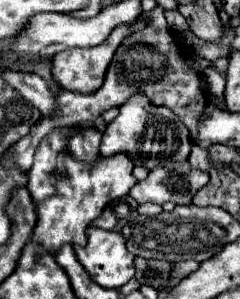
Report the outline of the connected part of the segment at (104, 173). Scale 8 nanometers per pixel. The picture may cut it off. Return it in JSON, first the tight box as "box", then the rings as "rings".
{"box":[28,129,136,253],"rings":[[[58,129],[52,131],[46,139],[44,145],[40,145],[40,149],[36,151],[34,157],[34,165],[30,169],[30,181],[28,181],[28,191],[36,209],[36,227],[32,233],[30,241],[50,241],[48,251],[50,253],[58,253],[64,245],[86,245],[88,237],[86,237],[86,227],[100,217],[102,209],[114,201],[124,197],[132,185],[136,183],[134,175],[132,175],[132,161],[124,155],[116,155],[110,159],[100,159],[100,165],[92,165],[92,169],[88,169],[86,165],[80,165],[80,161],[74,161],[72,157],[66,161],[66,173],[68,177],[56,177],[56,173],[52,173],[52,169],[56,167],[56,153],[60,149],[64,149],[62,145],[66,145],[68,139],[68,129]]]}

